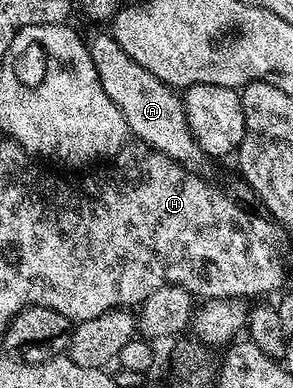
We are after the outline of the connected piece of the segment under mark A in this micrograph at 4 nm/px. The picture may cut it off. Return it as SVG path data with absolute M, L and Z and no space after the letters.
M114 36L90 38L89 48L91 57L95 60L97 73L101 79L101 85L105 87L105 93L109 99L123 113L127 121L127 128L135 133L140 142L164 153L171 154L176 159L188 159L197 153L195 140L187 129L187 120L183 115L181 97L172 86L166 85L161 79L157 79L152 73L143 69L131 56L115 41Z

